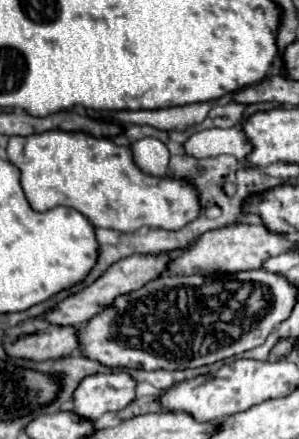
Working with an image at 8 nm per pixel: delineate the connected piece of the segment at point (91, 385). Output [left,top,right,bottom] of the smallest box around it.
[74,372,136,420]

